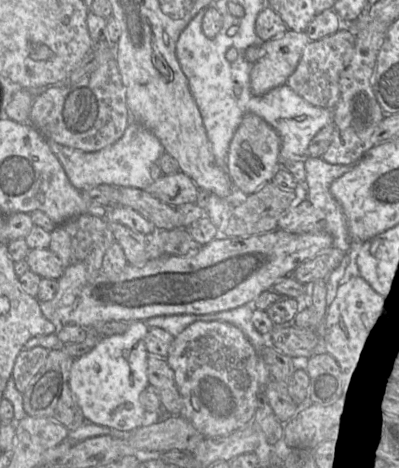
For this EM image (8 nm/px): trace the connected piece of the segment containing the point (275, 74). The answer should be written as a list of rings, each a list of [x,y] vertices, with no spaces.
[[[288,29],[284,34],[265,42],[264,54],[253,63],[250,73],[253,94],[264,95],[278,86],[287,84],[310,41],[305,31]]]

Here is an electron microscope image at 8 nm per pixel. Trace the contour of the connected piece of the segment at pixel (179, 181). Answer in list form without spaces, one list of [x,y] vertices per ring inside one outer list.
[[[181,171],[161,175],[146,190],[162,202],[172,206],[196,203],[200,192],[195,182]]]

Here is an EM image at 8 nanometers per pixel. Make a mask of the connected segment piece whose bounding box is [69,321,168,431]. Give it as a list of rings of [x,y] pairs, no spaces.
[[[134,321],[124,333],[101,338],[93,349],[73,361],[69,386],[87,422],[131,431],[168,415],[163,410],[162,414],[146,411],[140,402],[141,393],[149,386],[146,335],[147,325]]]

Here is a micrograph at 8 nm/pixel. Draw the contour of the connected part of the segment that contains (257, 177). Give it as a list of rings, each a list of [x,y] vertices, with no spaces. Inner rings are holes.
[[[253,113],[243,116],[230,142],[226,163],[226,171],[241,197],[272,181],[282,167],[280,148],[281,136],[269,123]]]

